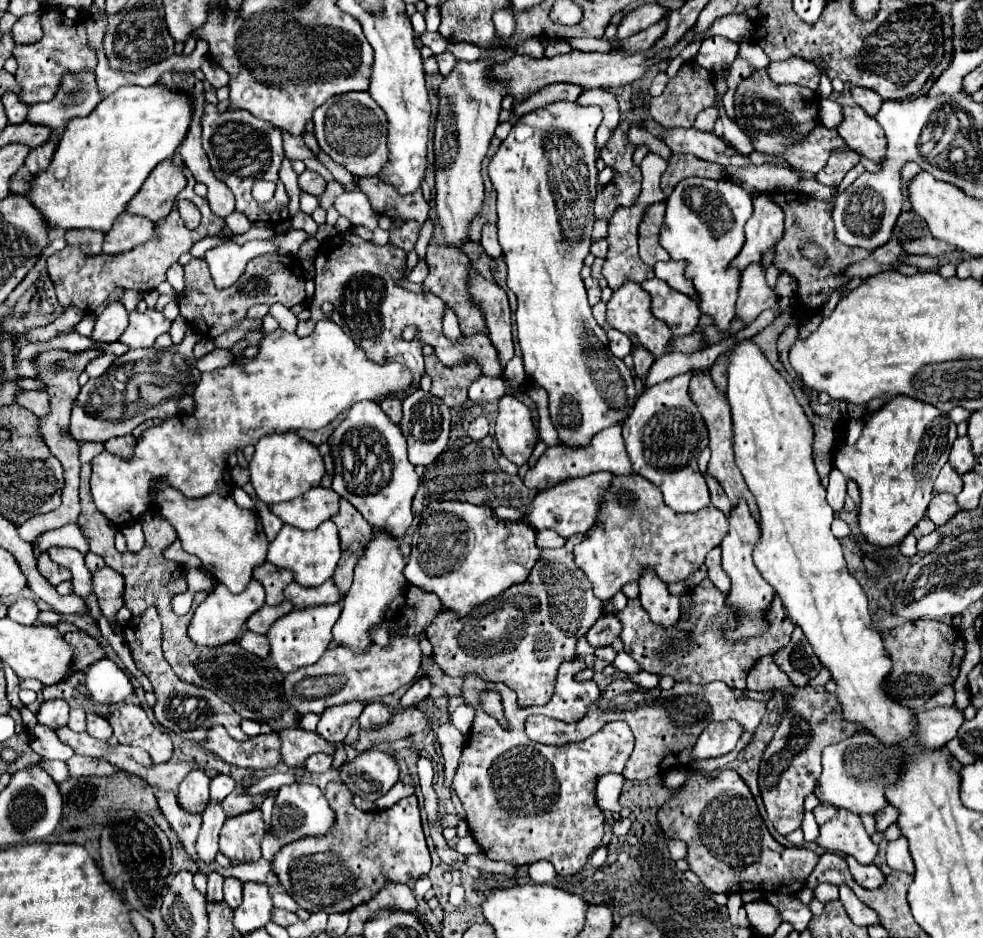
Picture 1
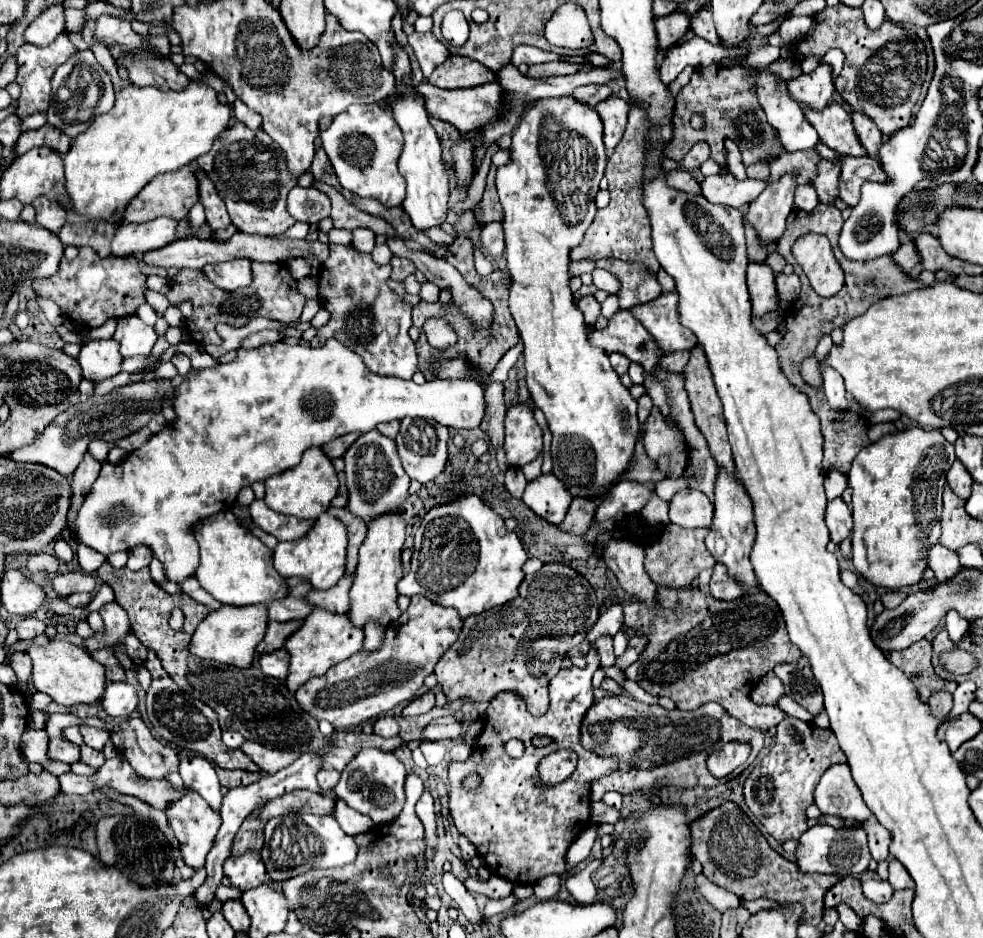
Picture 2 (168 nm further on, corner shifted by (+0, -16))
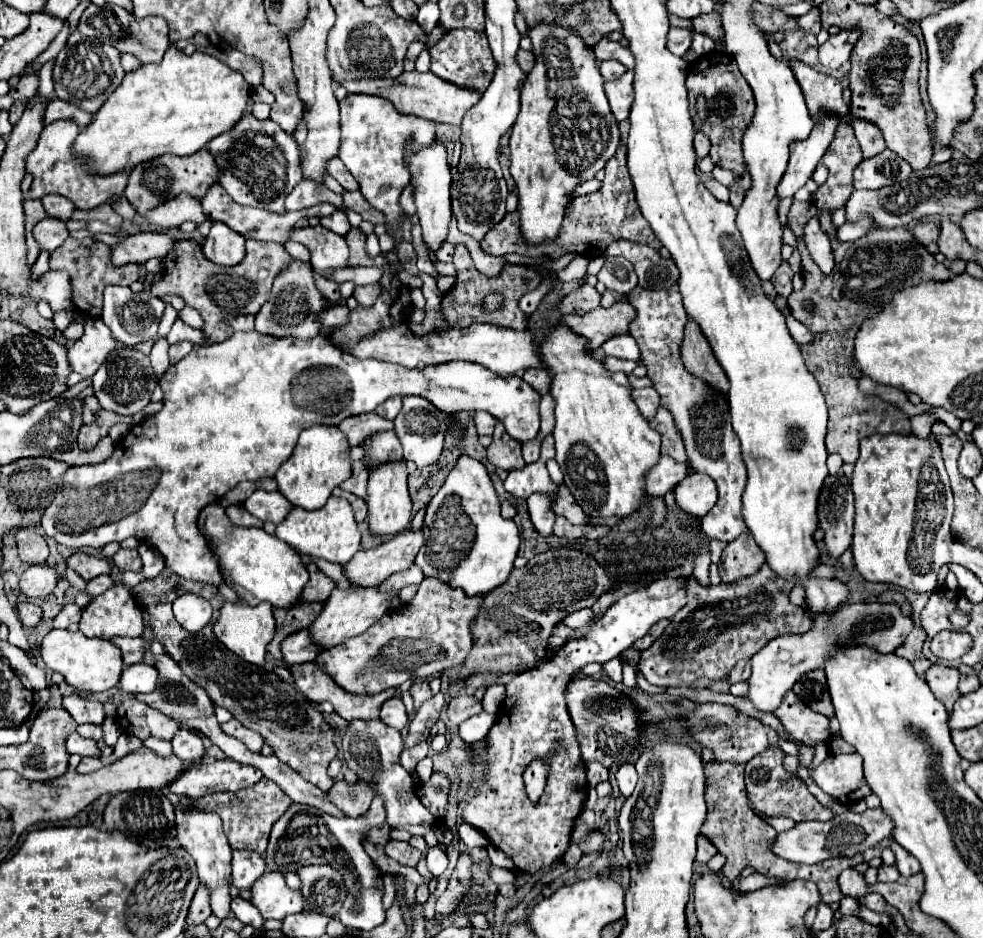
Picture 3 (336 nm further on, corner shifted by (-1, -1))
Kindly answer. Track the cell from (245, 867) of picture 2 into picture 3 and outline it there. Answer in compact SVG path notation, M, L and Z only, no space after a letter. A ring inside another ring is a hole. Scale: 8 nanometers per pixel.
M234 851L232 859L232 883L238 889L252 889L254 881L266 871L266 863L258 853Z

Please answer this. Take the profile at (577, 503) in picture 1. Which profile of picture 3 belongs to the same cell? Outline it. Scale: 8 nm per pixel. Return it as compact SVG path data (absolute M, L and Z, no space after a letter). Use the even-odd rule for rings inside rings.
M662 455L660 463L646 475L648 493L652 497L662 497L670 489L674 489L674 485L678 485L686 475L688 475L688 463L680 463L668 455Z

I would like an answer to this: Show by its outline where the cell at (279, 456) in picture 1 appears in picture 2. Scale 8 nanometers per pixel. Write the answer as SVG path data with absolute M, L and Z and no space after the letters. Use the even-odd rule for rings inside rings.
M309 448L303 452L303 458L295 468L273 474L265 480L265 504L269 504L269 508L279 514L291 514L305 520L319 518L329 508L329 502L337 494L337 488L339 482L331 460L321 452L321 448Z

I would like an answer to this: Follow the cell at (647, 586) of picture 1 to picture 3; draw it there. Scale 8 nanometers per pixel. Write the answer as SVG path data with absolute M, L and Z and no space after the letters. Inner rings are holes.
M570 493L558 495L554 499L552 509L554 509L556 515L564 515L574 525L580 525L580 523L586 521L586 513L582 513L582 509L578 509L578 503L574 501L574 497L570 497Z

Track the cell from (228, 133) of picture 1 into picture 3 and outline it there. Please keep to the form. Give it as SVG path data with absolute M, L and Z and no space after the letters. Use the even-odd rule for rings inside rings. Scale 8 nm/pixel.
M244 115L230 133L222 133L222 137L214 137L208 145L210 151L214 151L214 157L220 167L220 185L226 189L226 193L240 205L250 205L250 207L260 207L260 209L270 209L274 213L284 213L284 199L286 195L302 181L302 169L298 165L298 147L294 145L294 137L282 131L274 121L260 121L252 115Z

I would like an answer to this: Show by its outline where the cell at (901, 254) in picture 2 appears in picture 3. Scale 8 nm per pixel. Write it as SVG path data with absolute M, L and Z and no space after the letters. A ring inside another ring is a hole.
M932 221L932 223L918 223L912 233L916 235L916 239L930 251L930 253L938 253L938 233L940 233L940 223Z

